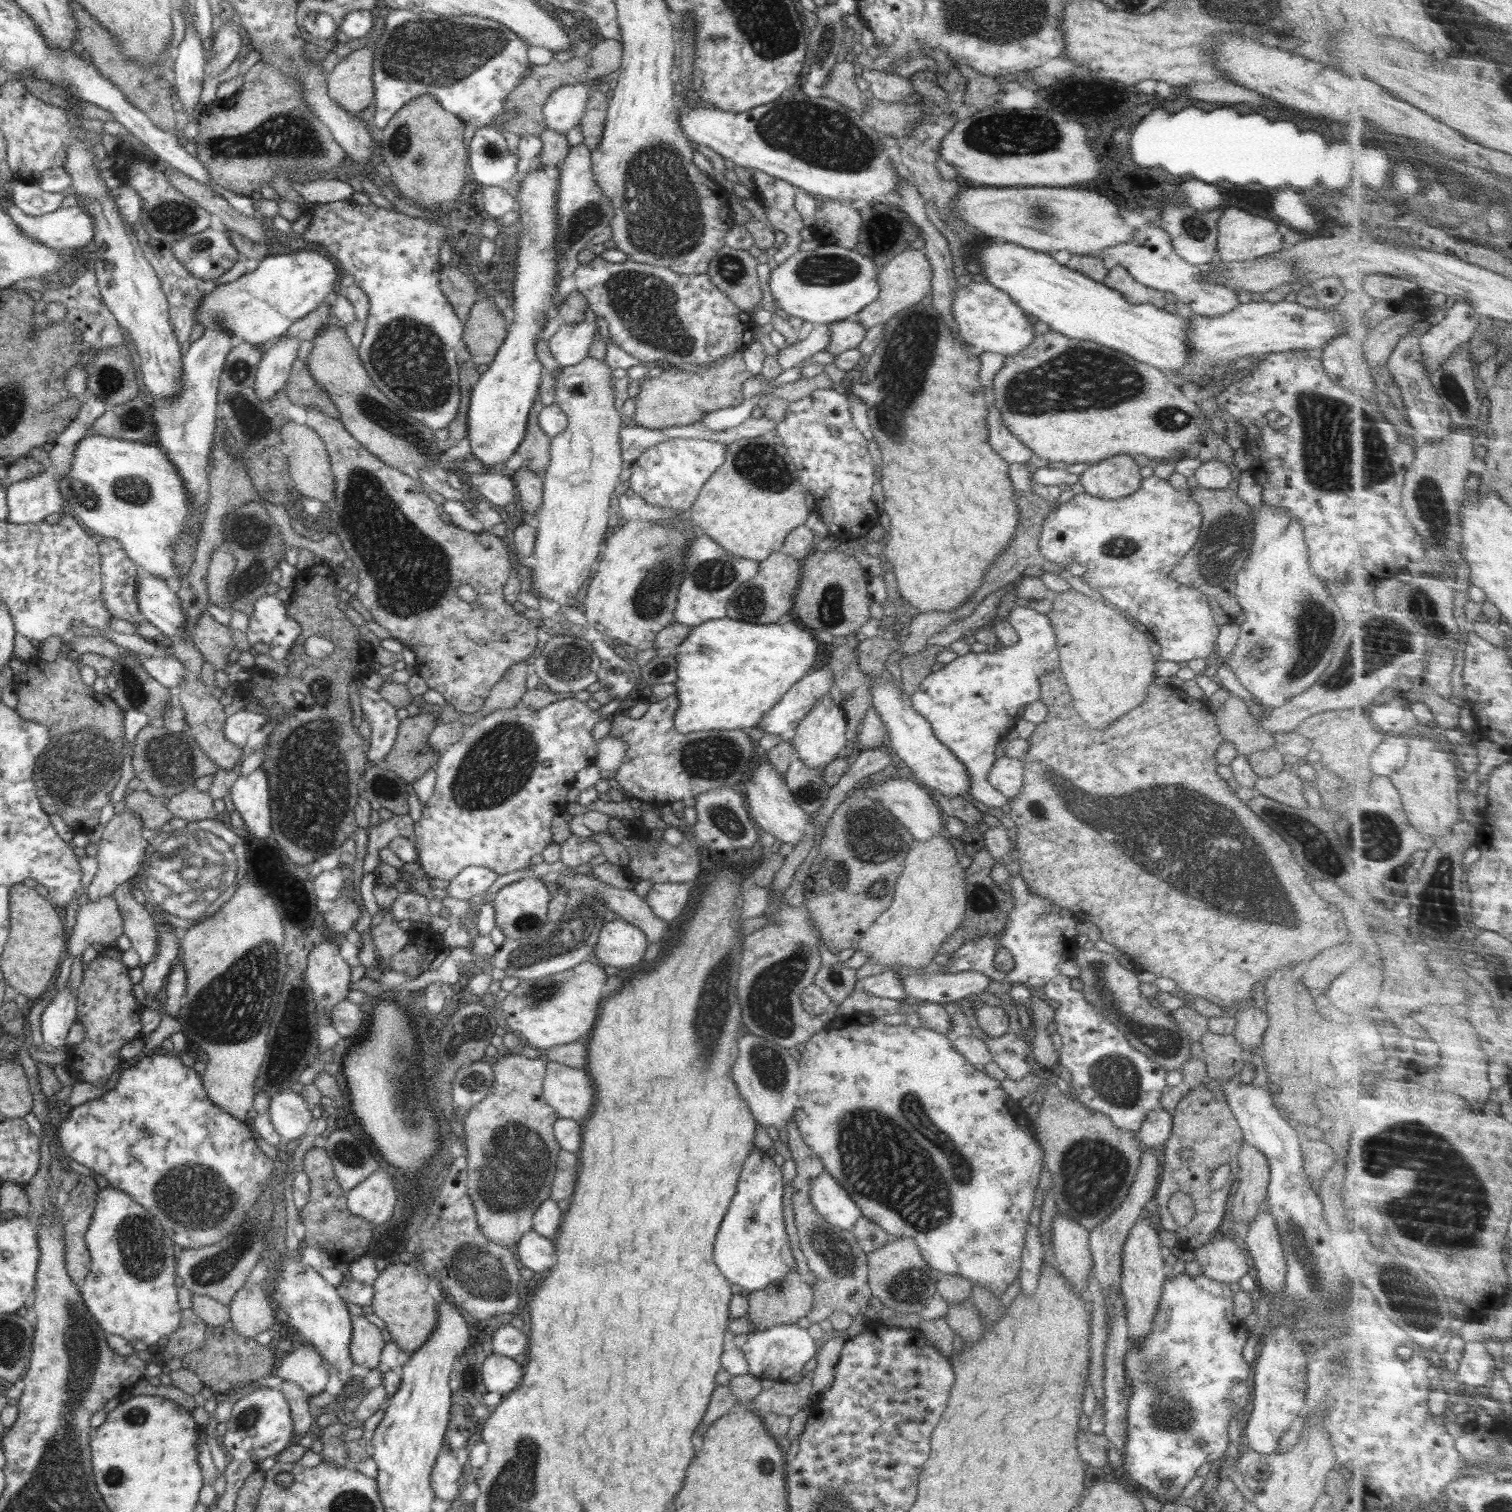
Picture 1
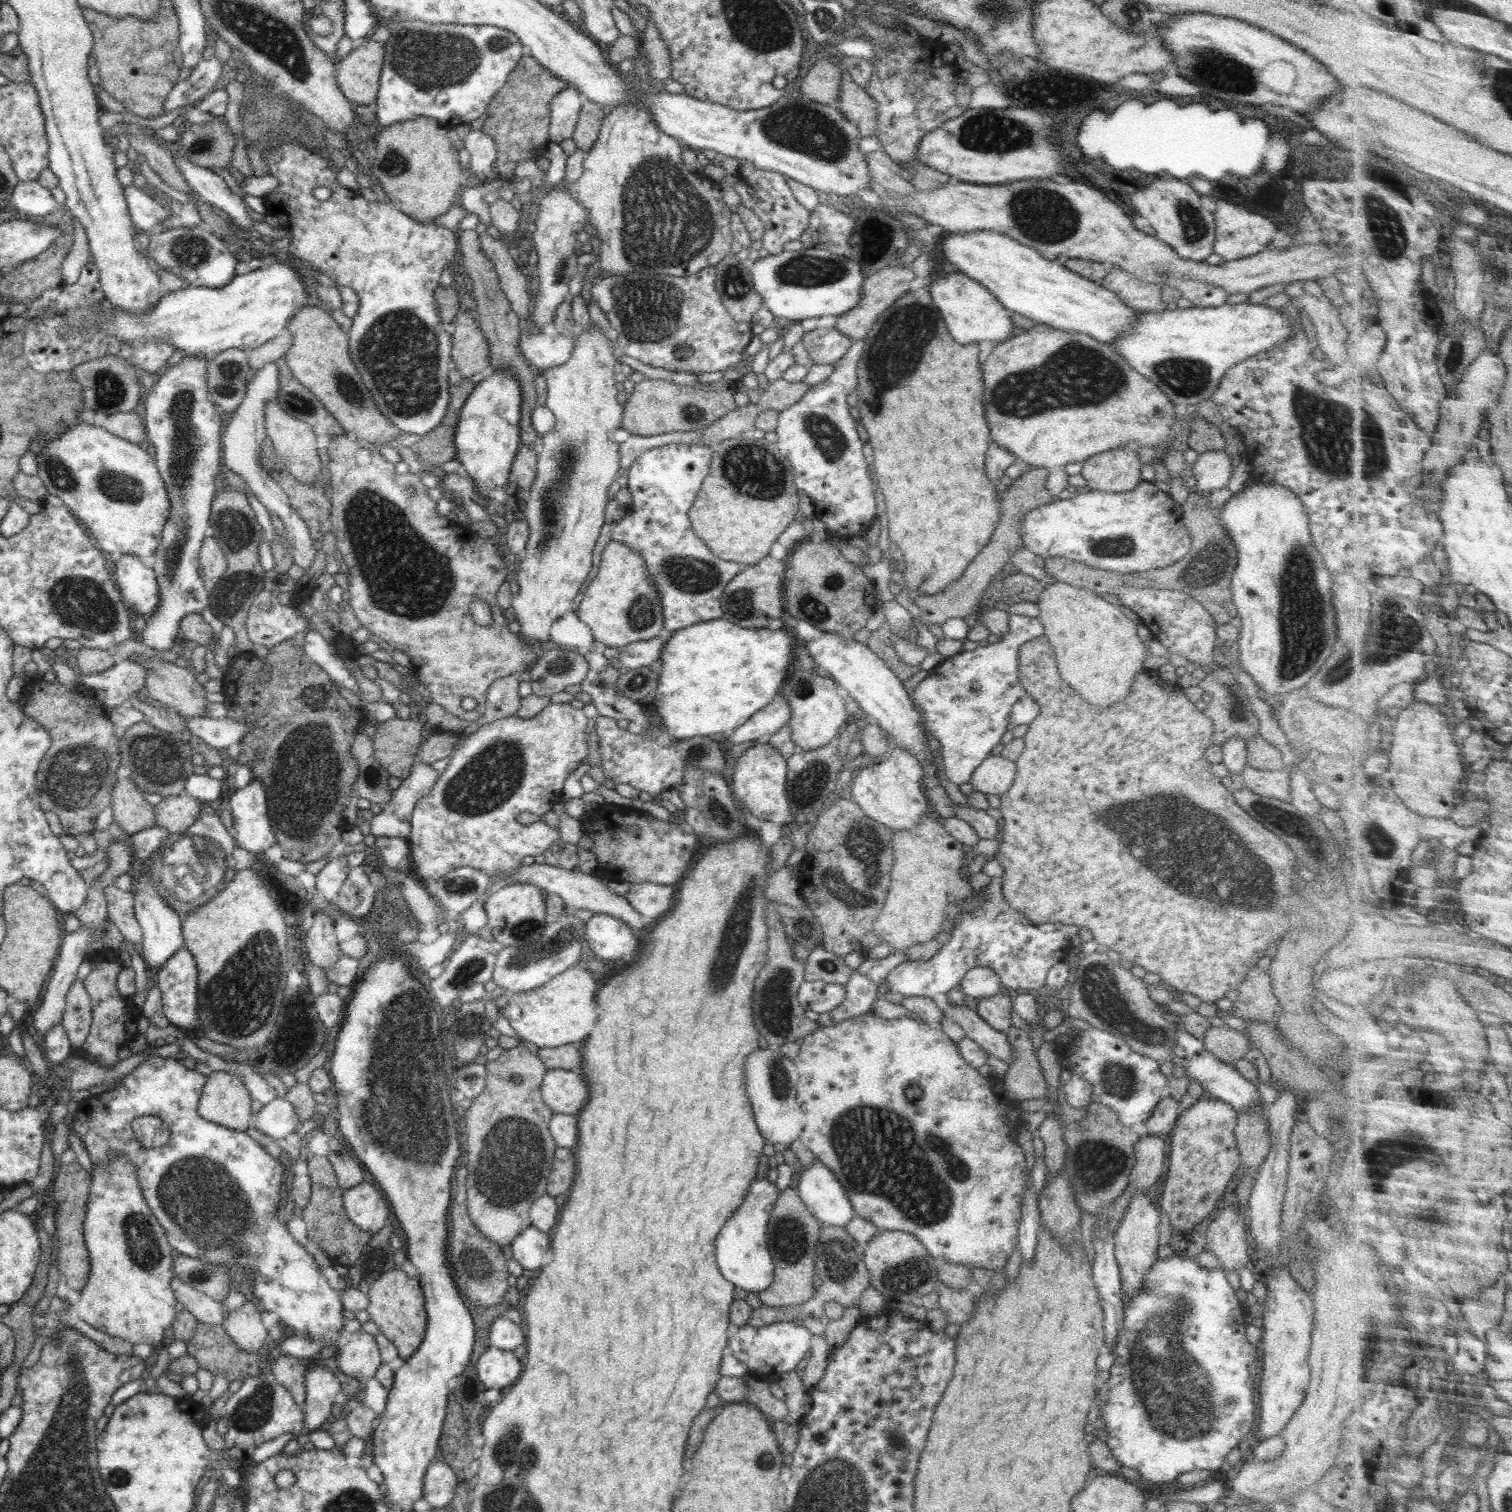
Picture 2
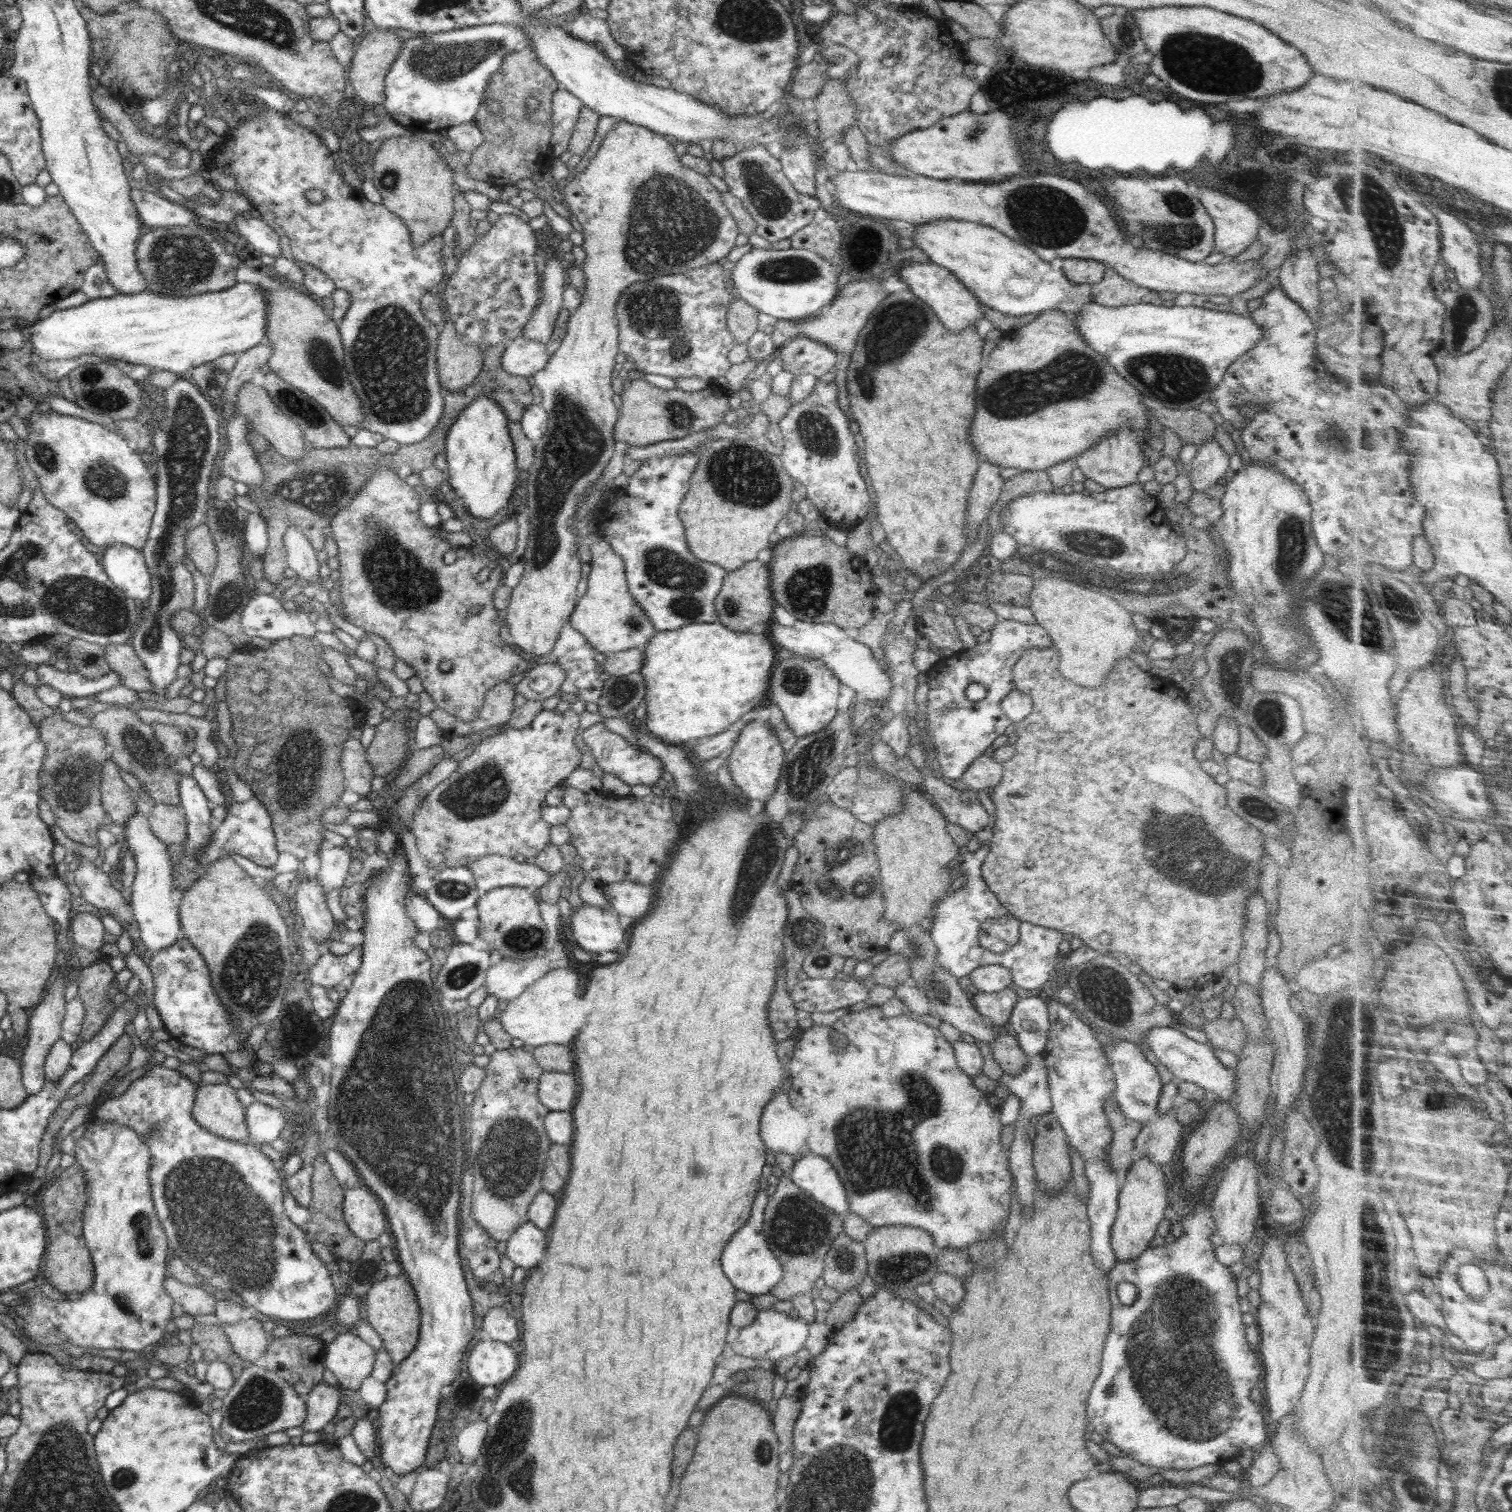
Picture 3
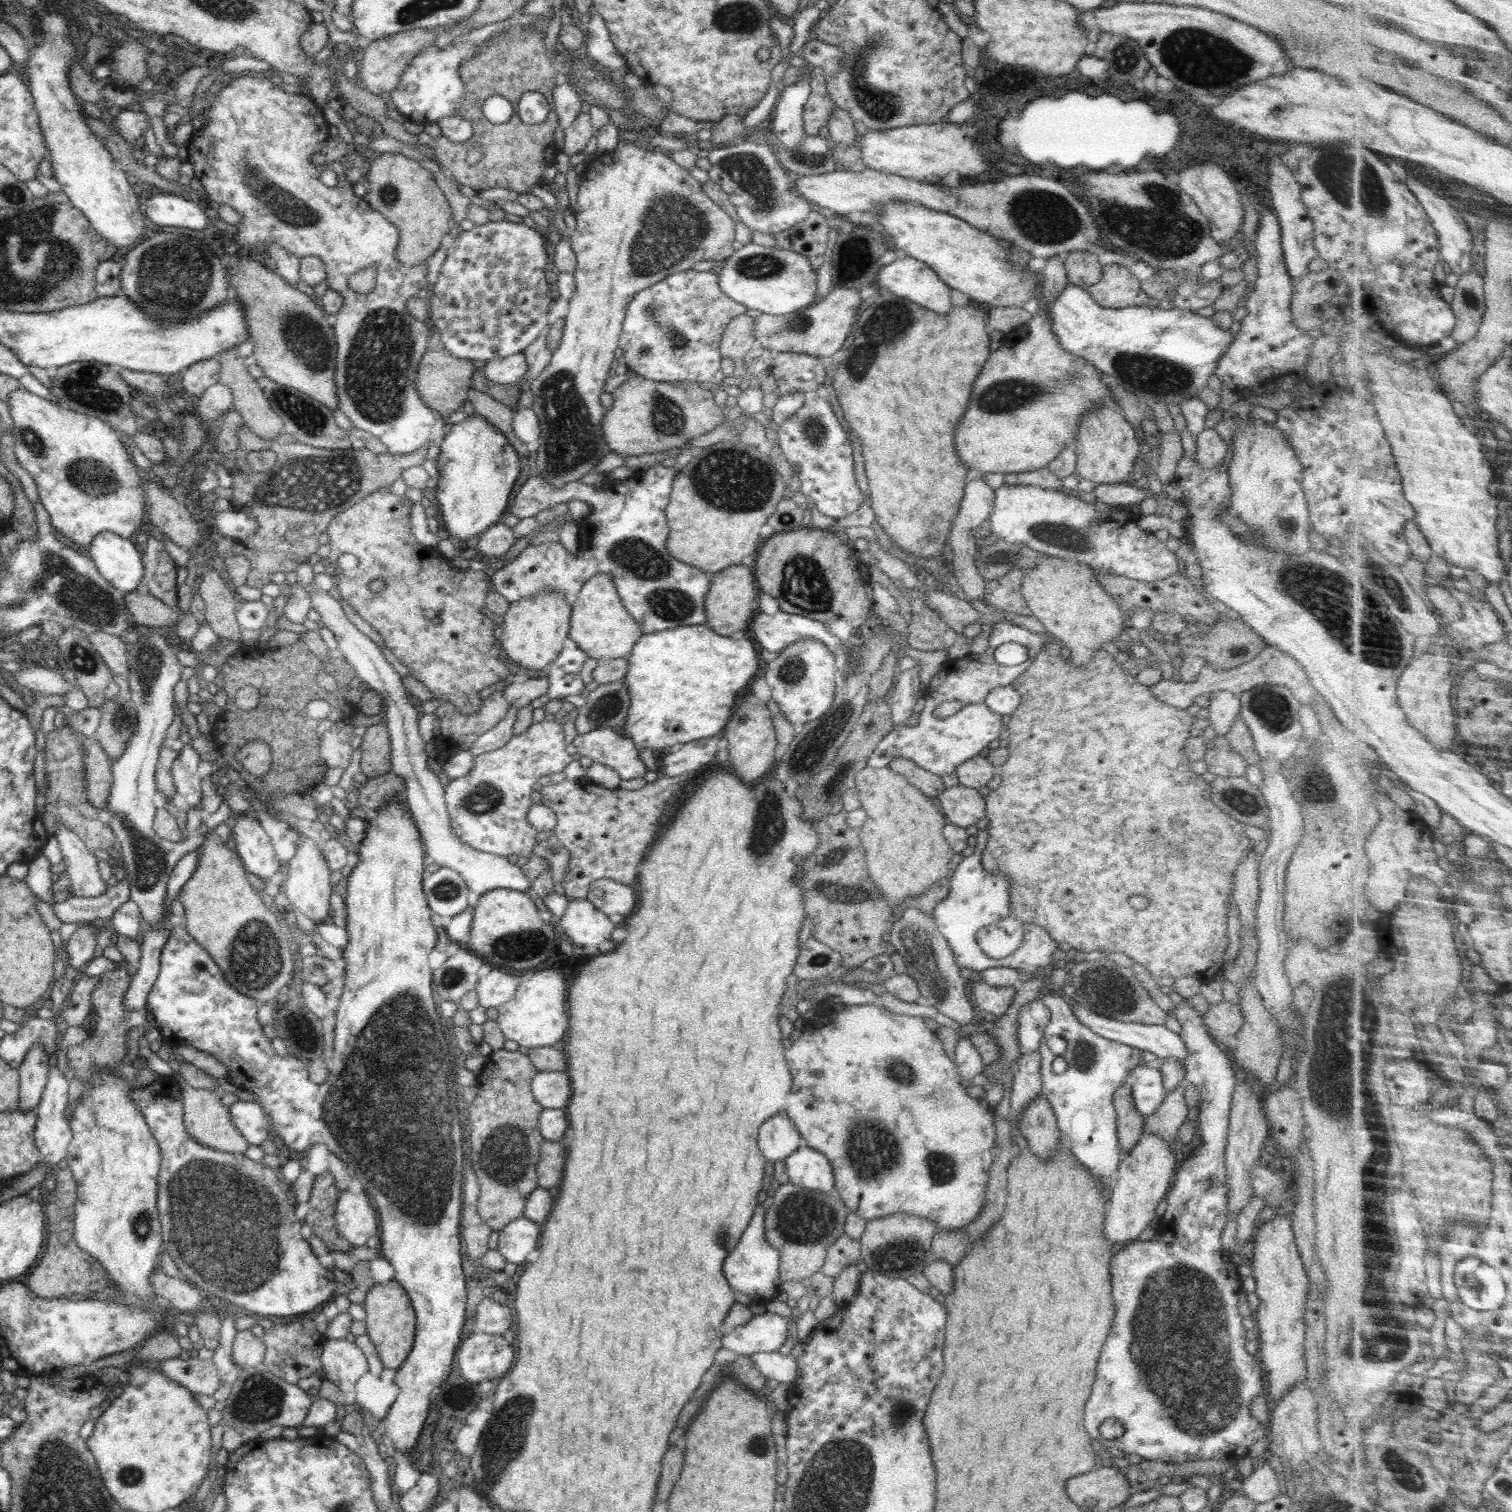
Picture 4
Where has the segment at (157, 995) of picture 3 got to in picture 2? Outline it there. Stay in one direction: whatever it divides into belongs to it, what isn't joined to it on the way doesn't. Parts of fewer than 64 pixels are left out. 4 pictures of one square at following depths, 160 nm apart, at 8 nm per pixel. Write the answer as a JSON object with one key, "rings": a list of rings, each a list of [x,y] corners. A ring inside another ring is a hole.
{"rings":[[[184,948],[177,950],[164,964],[162,964],[156,976],[158,990],[161,992],[161,1003],[164,1016],[176,1026],[188,1032],[190,1038],[193,1035],[202,1035],[199,1027],[199,1012],[197,999],[198,968],[192,953]]]}

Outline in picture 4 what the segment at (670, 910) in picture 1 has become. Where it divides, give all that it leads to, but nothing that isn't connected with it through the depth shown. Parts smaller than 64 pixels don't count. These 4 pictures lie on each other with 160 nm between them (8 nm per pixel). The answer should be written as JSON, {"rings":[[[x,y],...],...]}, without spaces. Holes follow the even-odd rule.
{"rings":[[[610,879],[595,880],[590,883],[587,900],[604,914],[627,916],[636,906],[634,887]]]}

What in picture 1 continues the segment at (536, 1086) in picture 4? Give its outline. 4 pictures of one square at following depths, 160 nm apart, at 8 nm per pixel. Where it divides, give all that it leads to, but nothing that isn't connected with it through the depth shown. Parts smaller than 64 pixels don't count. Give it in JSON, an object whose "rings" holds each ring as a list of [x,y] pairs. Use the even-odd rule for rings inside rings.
{"rings":[[[547,1061],[542,1087],[546,1102],[559,1117],[582,1124],[592,1114],[595,1086],[586,1070]]]}

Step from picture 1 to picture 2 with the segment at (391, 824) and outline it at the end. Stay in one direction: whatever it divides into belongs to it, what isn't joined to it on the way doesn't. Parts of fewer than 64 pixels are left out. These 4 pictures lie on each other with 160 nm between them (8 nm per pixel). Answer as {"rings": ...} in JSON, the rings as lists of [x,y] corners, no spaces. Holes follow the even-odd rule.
{"rings":[[[419,759],[412,765],[411,771],[405,779],[401,779],[401,784],[393,790],[392,798],[382,806],[380,813],[373,815],[370,822],[371,834],[377,838],[392,837],[406,839],[409,838],[411,828],[411,818],[415,804],[426,796],[438,780],[439,772],[429,764],[422,763]]]}

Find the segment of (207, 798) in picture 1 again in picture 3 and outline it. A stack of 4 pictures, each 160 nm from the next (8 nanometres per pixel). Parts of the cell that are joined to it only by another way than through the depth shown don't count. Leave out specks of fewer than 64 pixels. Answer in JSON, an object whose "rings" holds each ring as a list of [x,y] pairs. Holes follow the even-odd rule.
{"rings":[[[156,803],[151,807],[147,825],[148,830],[167,846],[186,841],[187,819],[180,806]]]}

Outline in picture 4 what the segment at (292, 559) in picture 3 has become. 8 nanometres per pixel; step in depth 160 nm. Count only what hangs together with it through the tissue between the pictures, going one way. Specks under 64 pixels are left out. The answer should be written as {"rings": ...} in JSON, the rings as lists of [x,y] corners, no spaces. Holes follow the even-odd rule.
{"rings":[[[303,562],[295,570],[297,582],[300,583],[310,594],[312,606],[321,616],[319,624],[331,630],[338,642],[338,653],[350,665],[356,676],[363,682],[366,688],[377,691],[384,702],[387,710],[384,710],[384,723],[390,735],[391,744],[391,772],[403,778],[405,784],[404,802],[412,813],[416,830],[424,843],[430,858],[440,867],[447,867],[462,876],[469,890],[480,895],[494,889],[509,888],[530,892],[531,881],[522,873],[522,868],[517,864],[510,864],[508,858],[494,854],[484,853],[459,840],[452,832],[450,815],[445,803],[445,787],[438,777],[430,770],[427,756],[424,753],[424,739],[419,735],[420,713],[406,699],[409,693],[402,685],[401,676],[388,663],[388,660],[368,636],[362,633],[346,617],[335,592],[320,591],[313,582],[314,570],[308,562]]]}

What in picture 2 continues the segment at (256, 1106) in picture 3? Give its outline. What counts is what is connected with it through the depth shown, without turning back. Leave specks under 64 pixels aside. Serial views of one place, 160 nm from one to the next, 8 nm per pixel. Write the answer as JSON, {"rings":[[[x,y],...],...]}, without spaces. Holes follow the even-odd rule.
{"rings":[[[276,1097],[263,1105],[255,1116],[256,1129],[275,1139],[285,1139],[288,1134],[296,1132],[302,1124],[292,1104],[281,1097]]]}

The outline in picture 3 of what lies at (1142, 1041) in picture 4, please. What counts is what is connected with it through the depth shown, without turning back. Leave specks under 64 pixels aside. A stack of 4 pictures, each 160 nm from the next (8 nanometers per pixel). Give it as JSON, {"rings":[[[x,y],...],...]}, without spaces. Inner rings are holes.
{"rings":[[[1174,1025],[1170,1027],[1152,1027],[1145,1034],[1145,1042],[1149,1049],[1176,1078],[1201,1086],[1209,1097],[1234,1102],[1236,1100],[1235,1069],[1225,1067],[1214,1055],[1211,1045],[1200,1043],[1184,1035]]]}

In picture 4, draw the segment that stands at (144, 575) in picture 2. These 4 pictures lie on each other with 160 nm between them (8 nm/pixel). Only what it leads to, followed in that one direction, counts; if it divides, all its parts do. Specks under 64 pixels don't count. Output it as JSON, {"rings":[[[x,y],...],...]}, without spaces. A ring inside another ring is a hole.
{"rings":[[[108,531],[97,534],[84,552],[95,562],[98,572],[118,590],[129,593],[142,589],[145,568],[142,551],[134,540]]]}

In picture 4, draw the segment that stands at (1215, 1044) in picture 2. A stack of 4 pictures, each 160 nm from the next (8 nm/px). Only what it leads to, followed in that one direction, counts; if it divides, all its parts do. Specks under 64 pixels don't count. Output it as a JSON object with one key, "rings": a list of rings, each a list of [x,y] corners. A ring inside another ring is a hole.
{"rings":[[[1224,1000],[1210,1004],[1208,1011],[1202,1017],[1209,1035],[1224,1049],[1230,1051],[1227,1038],[1236,1035],[1244,1024],[1239,1005]]]}

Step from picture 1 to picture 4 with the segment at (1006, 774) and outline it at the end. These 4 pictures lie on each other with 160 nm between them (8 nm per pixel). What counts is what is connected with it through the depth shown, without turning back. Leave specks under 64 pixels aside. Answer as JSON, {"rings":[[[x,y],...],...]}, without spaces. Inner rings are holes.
{"rings":[[[981,755],[973,756],[955,768],[960,785],[979,791],[986,791],[986,786],[996,770],[997,767]]]}

